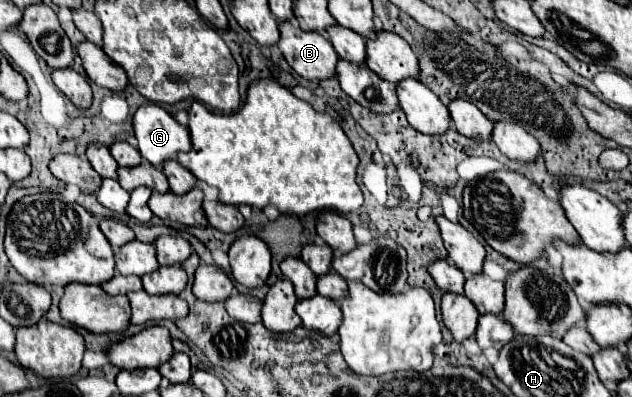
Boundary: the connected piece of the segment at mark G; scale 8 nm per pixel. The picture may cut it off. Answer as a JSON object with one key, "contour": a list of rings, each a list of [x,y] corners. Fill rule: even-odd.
{"contour":[[[140,106],[132,116],[134,136],[138,140],[138,152],[154,166],[162,166],[164,160],[174,158],[178,152],[190,150],[190,132],[178,124],[162,106]]]}

